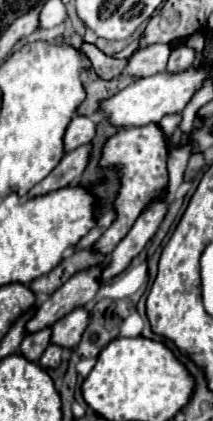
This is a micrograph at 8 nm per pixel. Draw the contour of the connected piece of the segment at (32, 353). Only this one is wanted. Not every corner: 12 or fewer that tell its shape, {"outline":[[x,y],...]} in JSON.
{"outline":[[50,328],[28,334],[20,354],[38,362],[50,344]]}

